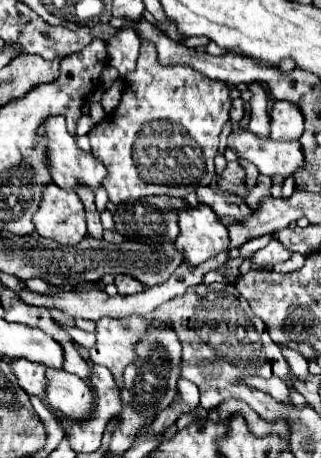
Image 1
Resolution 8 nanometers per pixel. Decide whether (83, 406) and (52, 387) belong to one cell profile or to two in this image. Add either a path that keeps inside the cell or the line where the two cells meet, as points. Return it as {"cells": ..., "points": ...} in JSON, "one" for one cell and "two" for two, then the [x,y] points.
{"cells":"one","points":[[66,401]]}

